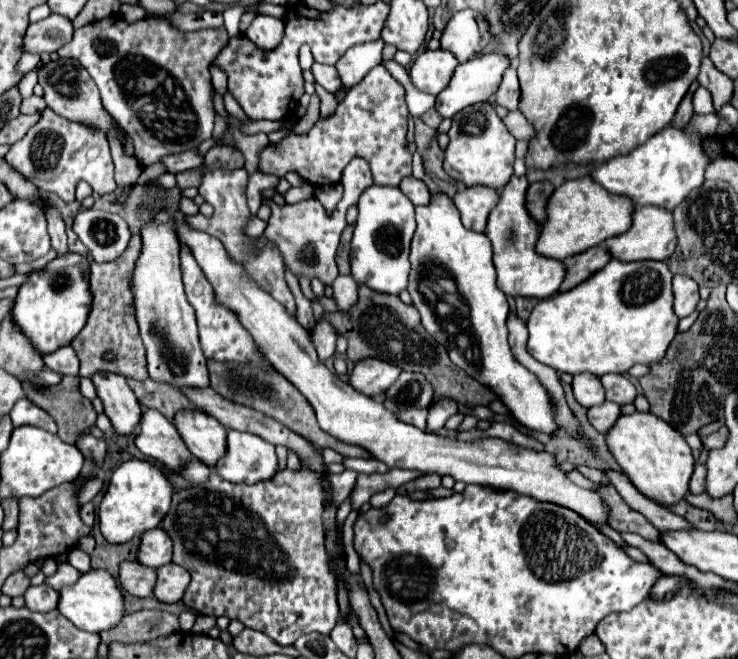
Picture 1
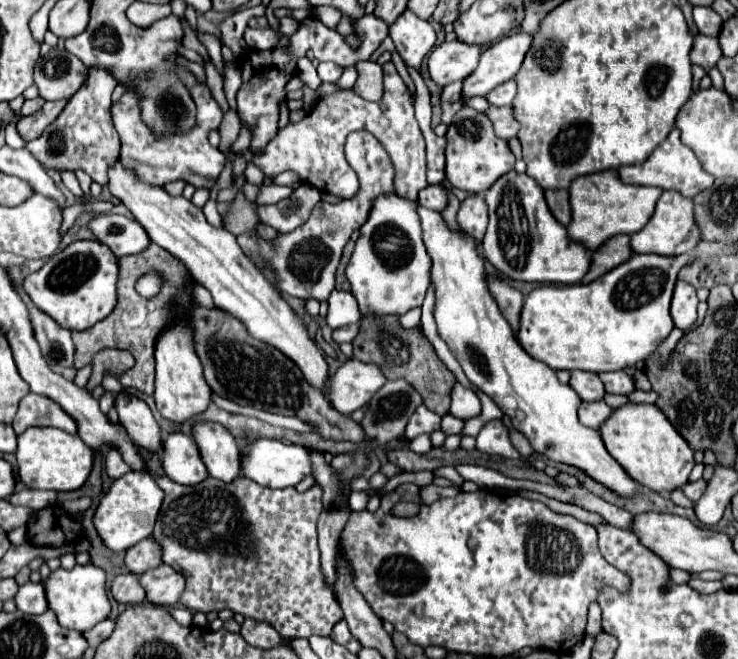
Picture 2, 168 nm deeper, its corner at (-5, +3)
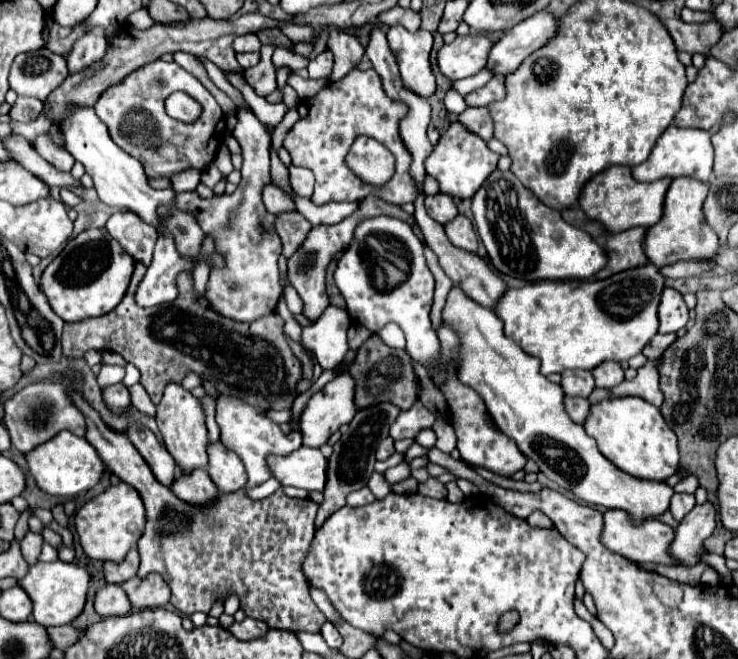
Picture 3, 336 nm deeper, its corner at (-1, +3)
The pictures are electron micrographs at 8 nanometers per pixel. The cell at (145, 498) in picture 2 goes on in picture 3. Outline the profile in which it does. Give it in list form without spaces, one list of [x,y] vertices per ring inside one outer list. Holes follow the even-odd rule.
[[[123,481],[119,485],[107,487],[101,495],[87,501],[75,513],[75,527],[85,553],[91,559],[101,559],[101,561],[123,561],[129,549],[143,535],[145,521],[147,517],[145,517],[143,499],[139,497],[139,491],[133,485],[127,485]]]

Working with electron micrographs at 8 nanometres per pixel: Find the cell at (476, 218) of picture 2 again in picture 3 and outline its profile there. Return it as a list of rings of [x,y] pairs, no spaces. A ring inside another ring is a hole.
[[[457,215],[453,221],[449,221],[445,225],[445,231],[447,231],[447,237],[451,239],[453,245],[461,247],[461,249],[467,249],[467,251],[477,251],[477,233],[475,233],[475,227],[471,223],[471,219],[467,219],[465,215]]]

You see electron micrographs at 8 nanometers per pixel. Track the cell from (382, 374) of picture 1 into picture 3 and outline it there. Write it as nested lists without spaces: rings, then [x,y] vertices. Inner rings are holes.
[[[341,373],[341,375],[337,375],[333,381],[329,381],[321,391],[317,391],[317,393],[309,399],[307,409],[303,411],[303,417],[301,417],[303,445],[321,447],[323,443],[327,443],[327,439],[329,439],[341,425],[349,423],[355,413],[357,413],[357,405],[355,405],[355,379],[353,379],[349,373]]]

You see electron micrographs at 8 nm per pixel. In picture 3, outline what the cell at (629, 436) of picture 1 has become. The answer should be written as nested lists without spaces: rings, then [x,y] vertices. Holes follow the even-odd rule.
[[[615,397],[593,403],[585,421],[587,435],[595,437],[599,451],[625,473],[649,481],[665,481],[679,469],[679,447],[675,433],[667,427],[661,411],[641,397]]]

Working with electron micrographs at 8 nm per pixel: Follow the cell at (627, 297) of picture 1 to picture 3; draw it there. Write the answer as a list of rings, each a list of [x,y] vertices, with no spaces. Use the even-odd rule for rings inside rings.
[[[649,261],[641,267],[615,273],[603,281],[536,281],[521,289],[507,289],[495,305],[495,313],[505,323],[505,335],[525,353],[541,359],[541,373],[563,373],[570,369],[595,369],[603,361],[627,361],[641,353],[659,329],[659,297],[665,289],[665,277]]]

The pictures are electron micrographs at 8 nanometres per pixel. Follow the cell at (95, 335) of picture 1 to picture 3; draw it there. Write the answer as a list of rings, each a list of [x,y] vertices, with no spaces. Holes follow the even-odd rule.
[[[135,263],[129,289],[115,313],[79,323],[65,323],[61,339],[65,357],[79,359],[89,349],[119,353],[141,371],[139,383],[149,393],[153,405],[161,401],[163,389],[169,381],[179,383],[189,371],[193,371],[199,377],[205,375],[205,379],[215,385],[219,395],[239,397],[249,401],[249,405],[261,405],[261,409],[291,409],[293,399],[297,397],[295,387],[303,379],[303,365],[287,345],[283,319],[279,319],[277,313],[259,317],[251,323],[231,321],[217,315],[205,295],[197,295],[193,273],[179,273],[179,297],[173,305],[159,307],[159,317],[153,317],[155,311],[139,307],[133,299],[137,285],[143,279],[143,271],[145,265]]]

